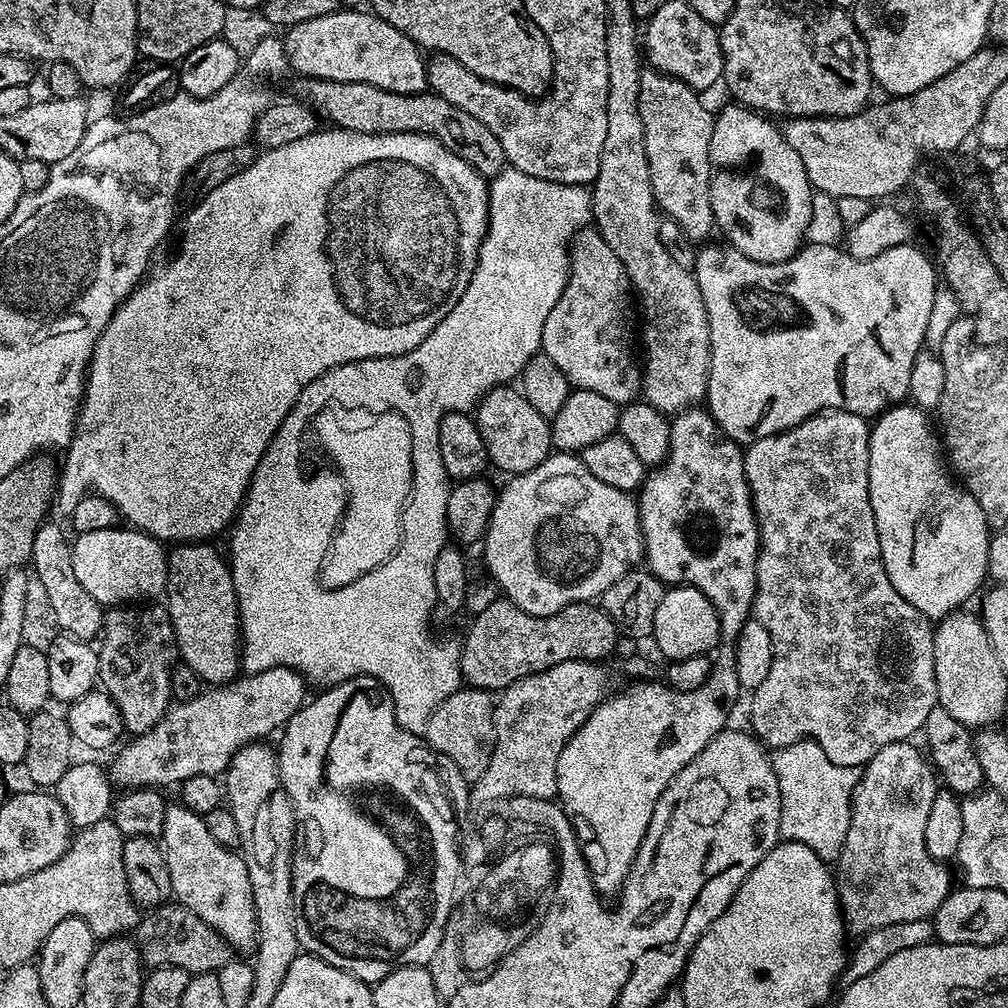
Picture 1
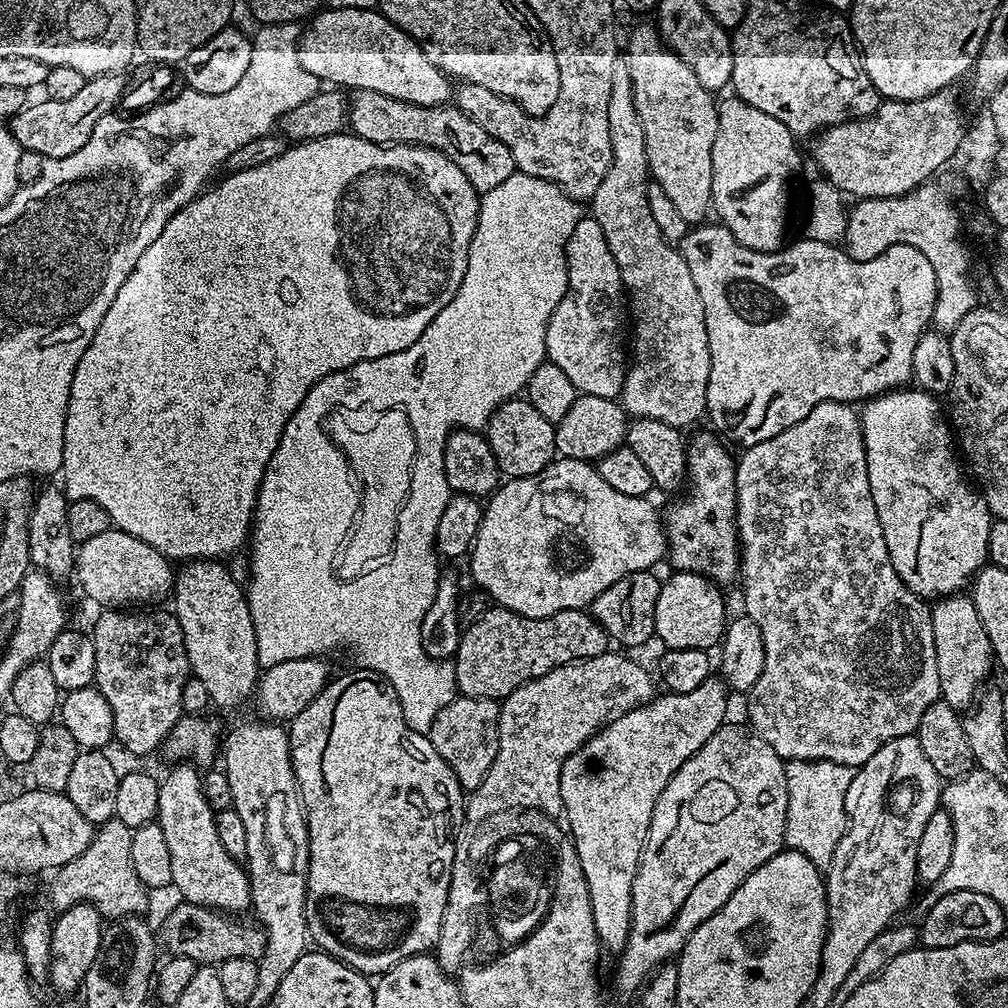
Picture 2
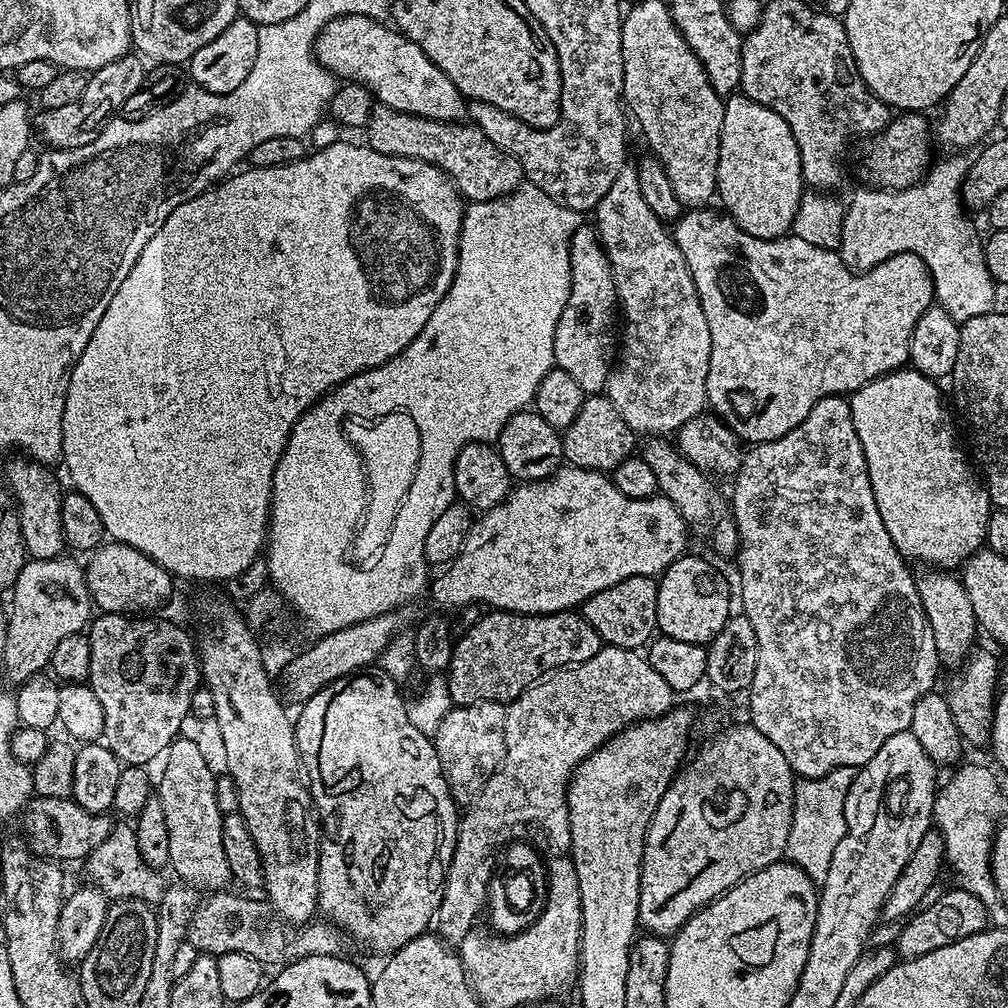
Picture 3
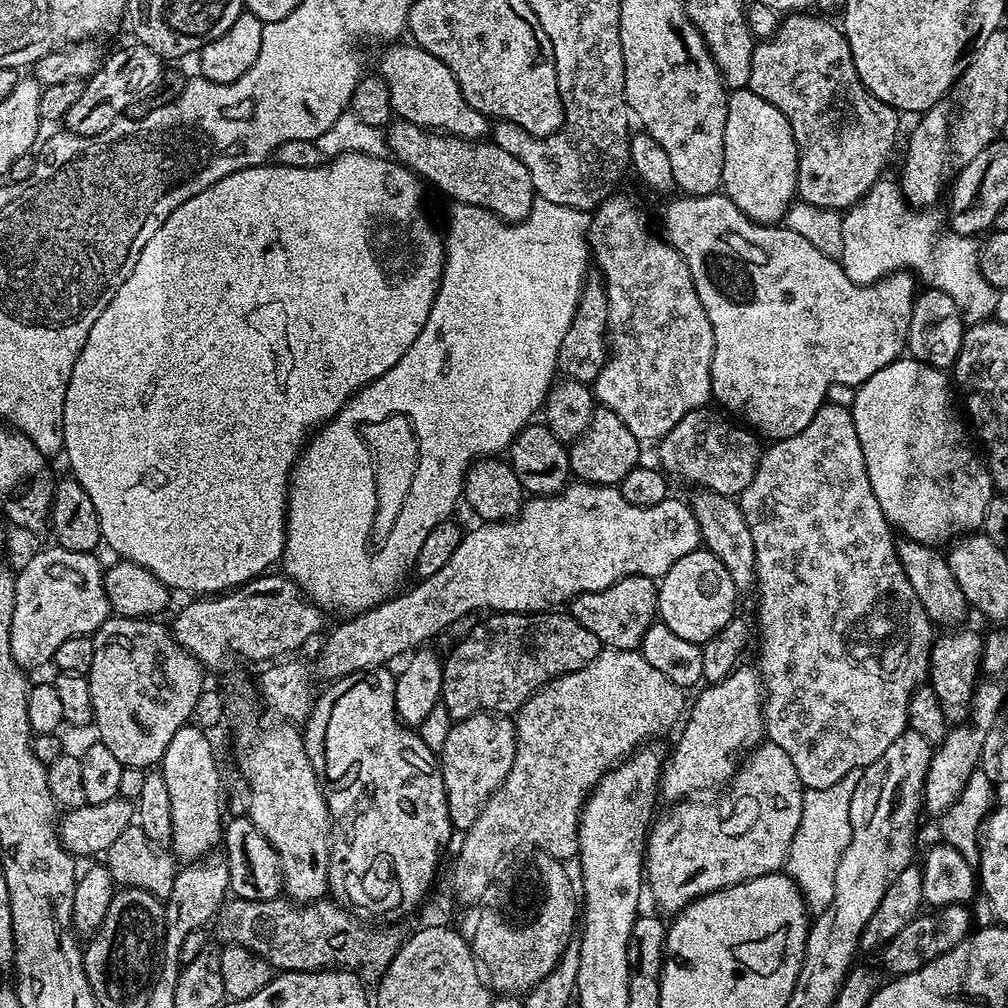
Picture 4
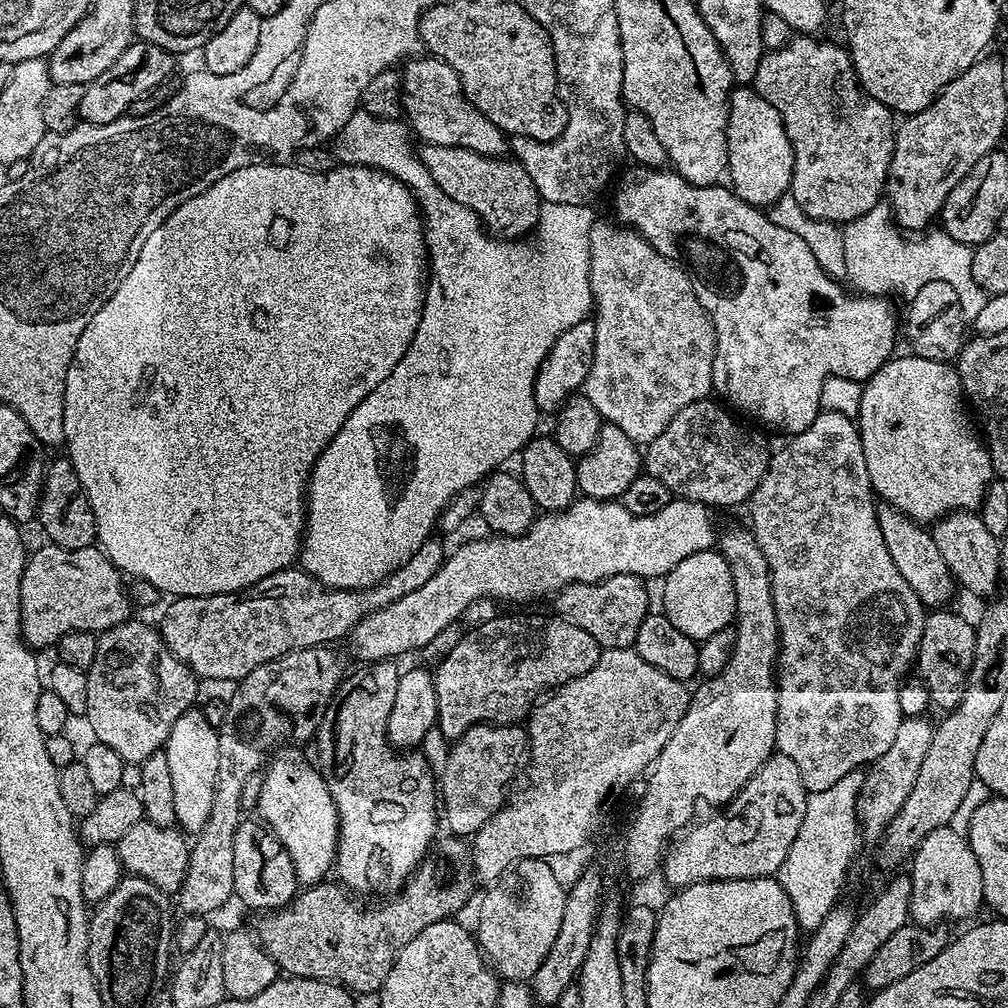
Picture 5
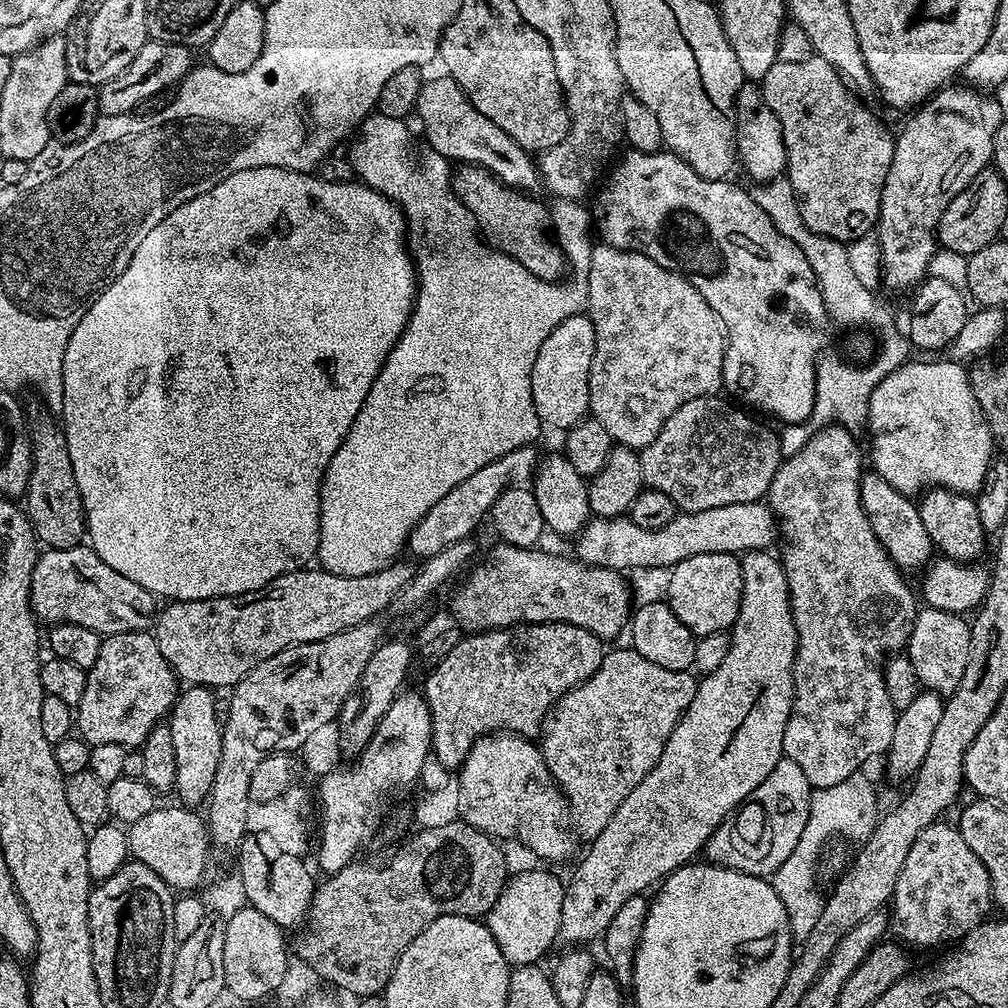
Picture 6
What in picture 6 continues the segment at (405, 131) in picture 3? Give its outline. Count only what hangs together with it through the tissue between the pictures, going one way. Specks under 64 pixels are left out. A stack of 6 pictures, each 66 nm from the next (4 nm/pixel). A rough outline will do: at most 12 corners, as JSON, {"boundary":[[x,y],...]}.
{"boundary":[[485,168],[450,176],[485,241],[543,280],[566,261],[546,208]]}

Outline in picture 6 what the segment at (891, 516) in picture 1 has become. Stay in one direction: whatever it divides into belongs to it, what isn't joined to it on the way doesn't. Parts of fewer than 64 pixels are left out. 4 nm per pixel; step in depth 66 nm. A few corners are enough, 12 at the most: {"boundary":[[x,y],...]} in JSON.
{"boundary":[[959,360],[870,394],[871,467],[913,498],[979,493],[994,441]]}

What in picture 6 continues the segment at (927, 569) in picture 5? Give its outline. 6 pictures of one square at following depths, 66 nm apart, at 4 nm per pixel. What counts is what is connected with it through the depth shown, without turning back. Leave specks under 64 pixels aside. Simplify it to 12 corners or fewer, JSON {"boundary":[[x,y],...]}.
{"boundary":[[875,470],[861,475],[870,530],[901,570],[934,549],[917,501]]}

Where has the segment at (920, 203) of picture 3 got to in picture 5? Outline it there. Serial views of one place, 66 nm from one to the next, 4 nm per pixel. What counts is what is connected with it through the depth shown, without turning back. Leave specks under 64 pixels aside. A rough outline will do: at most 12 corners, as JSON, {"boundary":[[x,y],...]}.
{"boundary":[[884,202],[843,225],[846,280],[950,282],[965,317],[988,293],[971,277],[973,245],[942,230],[898,231]]}

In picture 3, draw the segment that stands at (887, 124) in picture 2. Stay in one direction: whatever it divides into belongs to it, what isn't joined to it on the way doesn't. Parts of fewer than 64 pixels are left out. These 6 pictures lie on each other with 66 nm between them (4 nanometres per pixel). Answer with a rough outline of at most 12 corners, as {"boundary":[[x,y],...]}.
{"boundary":[[900,114],[867,141],[865,181],[910,188],[929,171],[930,120]]}

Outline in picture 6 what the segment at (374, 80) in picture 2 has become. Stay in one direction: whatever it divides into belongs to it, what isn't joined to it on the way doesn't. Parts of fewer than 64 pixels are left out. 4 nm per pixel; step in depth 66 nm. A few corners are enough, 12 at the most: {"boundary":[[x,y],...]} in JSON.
{"boundary":[[451,76],[416,95],[428,148],[509,188],[541,183],[533,157]]}

